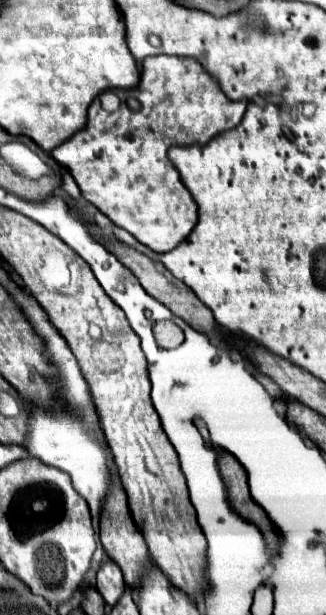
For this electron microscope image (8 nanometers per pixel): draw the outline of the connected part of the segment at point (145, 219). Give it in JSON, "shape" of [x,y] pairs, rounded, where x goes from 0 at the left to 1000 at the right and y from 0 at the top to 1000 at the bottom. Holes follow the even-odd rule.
{"shape":[[[454,91],[436,101],[429,133],[405,146],[344,146],[368,159],[368,176],[356,182],[325,182],[294,159],[270,176],[264,205],[221,224],[172,237],[153,254],[202,273],[233,293],[252,319],[288,332],[313,348],[325,348],[356,367],[393,374],[423,393],[466,403],[472,410],[521,410],[540,403],[607,361],[607,338],[571,302],[552,296],[546,276],[515,260],[515,241],[552,231],[626,237],[663,218],[718,208],[755,179],[755,166],[718,166],[687,156],[663,127],[638,120],[601,98],[552,91]],[[393,159],[429,166],[423,179],[393,172]]]}

